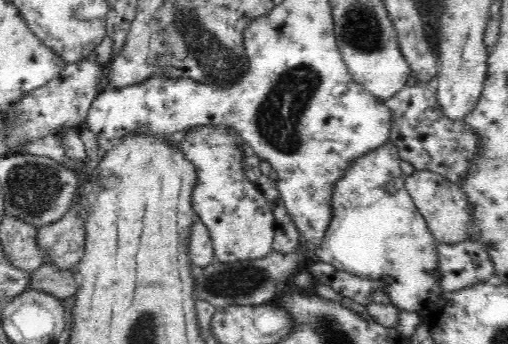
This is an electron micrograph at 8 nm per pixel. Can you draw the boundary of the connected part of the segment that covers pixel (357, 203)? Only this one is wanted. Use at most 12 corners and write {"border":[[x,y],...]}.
{"border":[[398,148],[335,183],[320,260],[387,283],[405,312],[433,306],[434,236]]}

